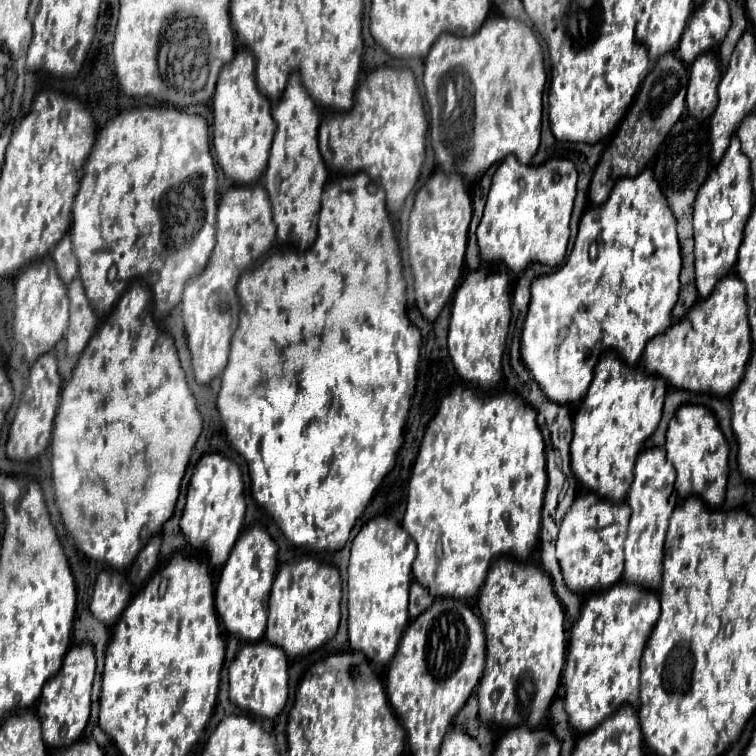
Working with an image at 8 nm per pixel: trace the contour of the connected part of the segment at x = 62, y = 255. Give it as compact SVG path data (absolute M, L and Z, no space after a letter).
M65 234L63 240L55 246L55 250L53 250L53 262L57 266L57 272L59 272L61 280L65 284L71 284L73 278L77 276L77 258L73 256L69 234Z

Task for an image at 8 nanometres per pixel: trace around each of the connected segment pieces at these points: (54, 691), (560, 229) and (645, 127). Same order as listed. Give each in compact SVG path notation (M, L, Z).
M81 644L73 646L67 652L59 674L55 674L45 682L43 694L37 702L37 716L41 720L43 740L49 748L65 748L81 738L89 720L93 674L95 674L95 650L91 644Z
M507 156L493 176L485 214L477 228L481 260L485 264L499 262L513 276L521 276L533 262L557 266L569 242L577 176L571 160L555 158L541 166L523 166L515 156Z
M675 54L661 56L661 60L647 74L647 78L643 80L643 84L641 84L641 88L633 100L633 106L629 108L627 116L623 118L621 126L617 128L615 136L611 138L611 142L609 142L607 150L603 152L603 156L597 164L597 170L591 178L589 200L593 206L605 204L613 184L619 178L637 176L645 170L645 166L655 156L657 148L661 146L661 142L665 140L669 130L675 126L675 122L683 114L687 80L689 80L689 72L687 72L685 64Z

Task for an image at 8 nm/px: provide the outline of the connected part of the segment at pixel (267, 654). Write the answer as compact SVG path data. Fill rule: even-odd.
M267 640L245 644L229 668L229 700L243 710L251 710L253 714L275 720L289 698L287 668L289 662L281 648L269 644Z

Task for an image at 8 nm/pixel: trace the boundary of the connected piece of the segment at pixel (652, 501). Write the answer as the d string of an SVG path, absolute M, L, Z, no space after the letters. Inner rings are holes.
M651 448L639 454L635 464L635 480L631 484L627 504L631 506L631 522L629 522L629 538L625 544L623 578L629 580L629 584L645 584L645 588L657 588L661 584L665 532L669 526L669 516L677 506L675 472L663 448Z

